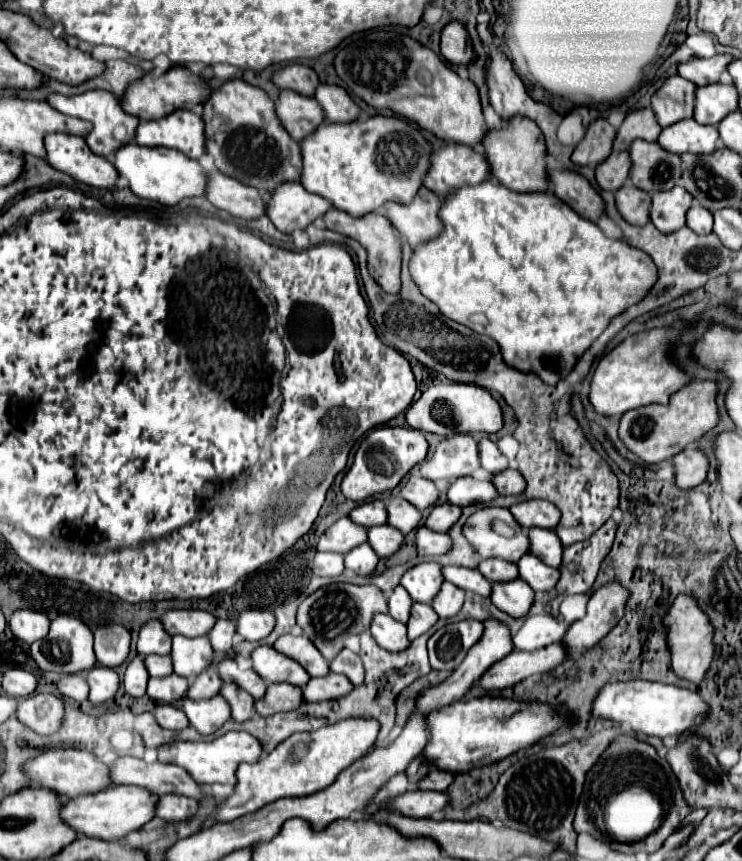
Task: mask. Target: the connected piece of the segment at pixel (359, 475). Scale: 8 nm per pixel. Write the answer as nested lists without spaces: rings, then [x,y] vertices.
[[[376,428],[358,446],[354,454],[354,464],[342,480],[342,494],[354,502],[364,502],[374,494],[388,492],[400,484],[400,480],[420,464],[428,454],[428,442],[422,432],[406,428]]]

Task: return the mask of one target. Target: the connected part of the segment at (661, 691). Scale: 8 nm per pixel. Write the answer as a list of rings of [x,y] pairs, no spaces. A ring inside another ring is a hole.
[[[644,680],[610,682],[604,686],[604,690],[594,702],[594,716],[628,726],[634,734],[658,736],[658,738],[688,732],[694,728],[696,718],[704,720],[708,718],[708,714],[710,714],[710,706],[700,698],[698,692],[660,682],[644,682]]]

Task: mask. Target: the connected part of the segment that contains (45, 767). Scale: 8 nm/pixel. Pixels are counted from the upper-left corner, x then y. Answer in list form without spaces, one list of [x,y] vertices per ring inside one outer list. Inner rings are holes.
[[[54,750],[54,752],[46,752],[30,762],[26,762],[24,766],[26,774],[32,780],[38,780],[40,786],[52,788],[62,796],[68,798],[76,798],[76,796],[86,796],[86,794],[94,794],[100,792],[104,788],[114,786],[112,778],[110,778],[110,768],[100,762],[92,752],[84,752],[84,750]]]

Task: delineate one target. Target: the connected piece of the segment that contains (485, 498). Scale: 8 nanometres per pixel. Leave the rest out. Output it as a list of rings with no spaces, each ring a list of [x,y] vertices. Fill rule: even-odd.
[[[466,476],[466,478],[458,478],[450,484],[448,490],[448,500],[450,504],[456,506],[470,506],[470,504],[488,504],[494,498],[498,498],[498,492],[494,488],[494,484],[490,484],[492,480],[484,478],[478,480],[474,476]]]

